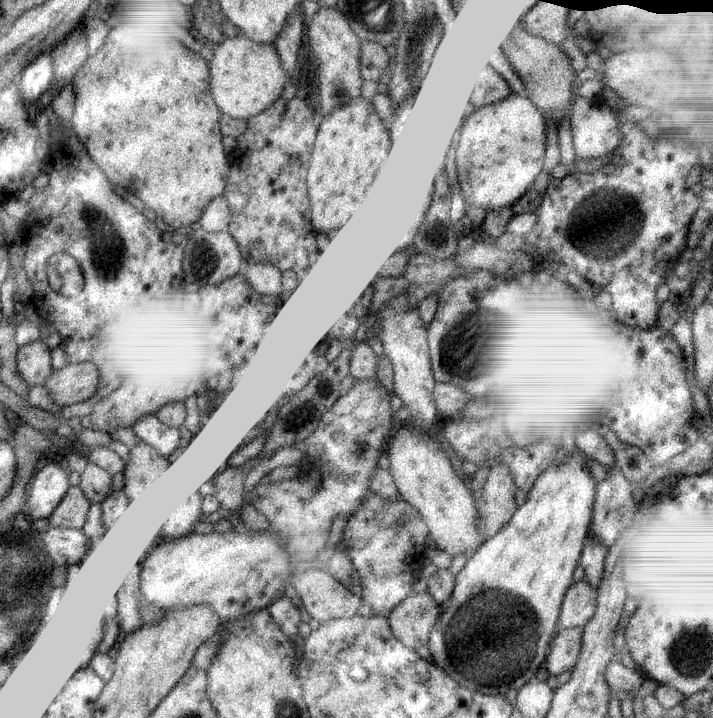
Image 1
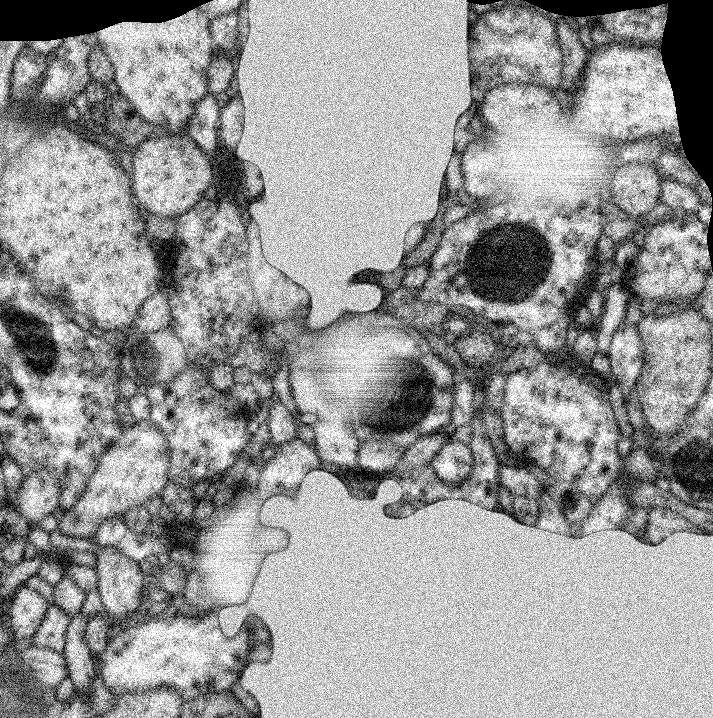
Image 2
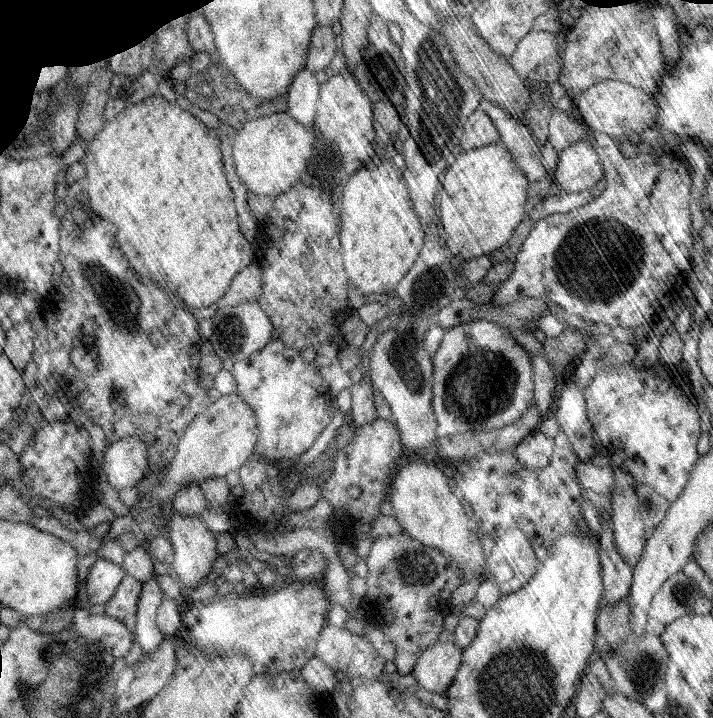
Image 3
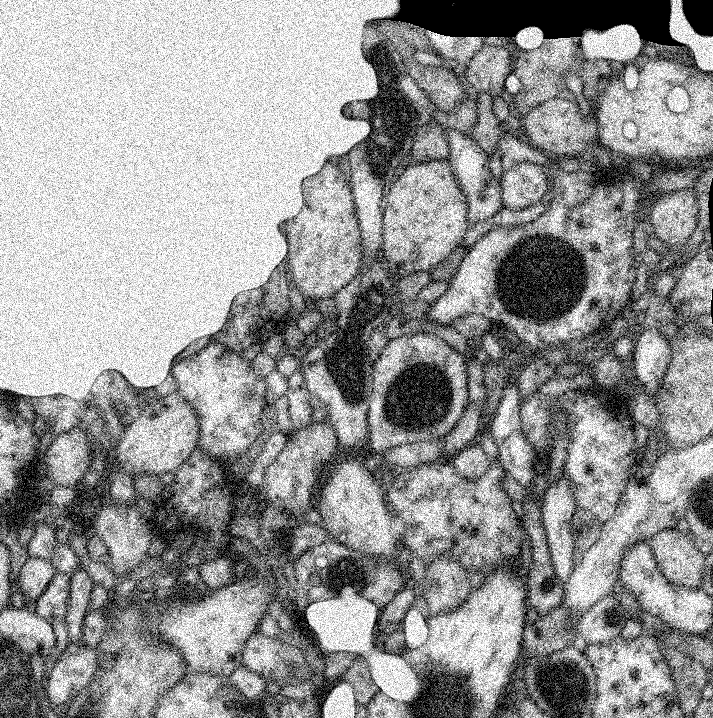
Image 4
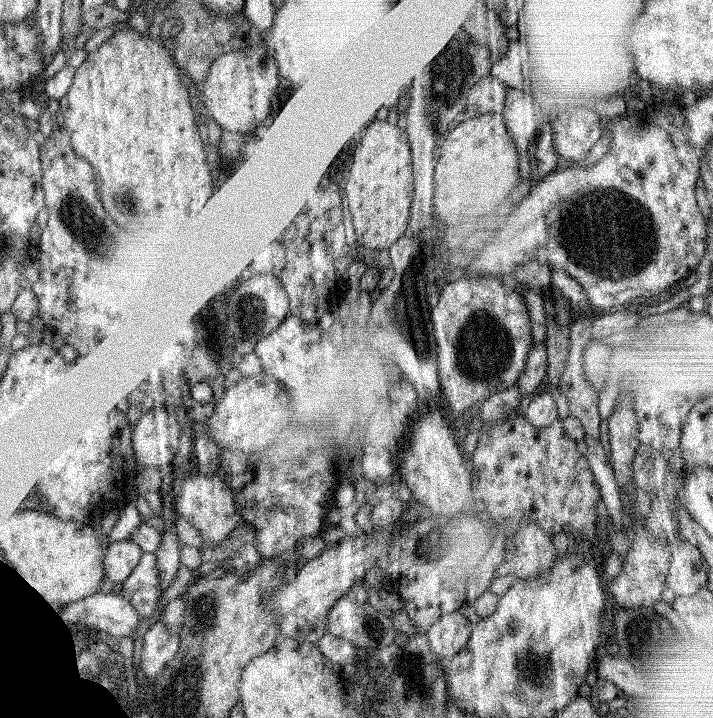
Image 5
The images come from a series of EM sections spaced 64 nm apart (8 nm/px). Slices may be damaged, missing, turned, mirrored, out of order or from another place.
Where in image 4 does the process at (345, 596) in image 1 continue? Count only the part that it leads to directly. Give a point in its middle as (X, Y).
(270, 659)

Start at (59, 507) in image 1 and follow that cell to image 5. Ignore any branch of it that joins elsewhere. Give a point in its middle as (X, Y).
(141, 589)

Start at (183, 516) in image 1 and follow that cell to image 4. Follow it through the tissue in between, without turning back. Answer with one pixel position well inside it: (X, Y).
(120, 527)

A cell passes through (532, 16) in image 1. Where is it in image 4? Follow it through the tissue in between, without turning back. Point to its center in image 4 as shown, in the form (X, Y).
(489, 72)

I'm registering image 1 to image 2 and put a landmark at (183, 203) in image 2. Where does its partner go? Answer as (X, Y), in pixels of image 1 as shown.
(259, 107)

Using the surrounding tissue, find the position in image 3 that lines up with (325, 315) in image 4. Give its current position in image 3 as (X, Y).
(385, 307)

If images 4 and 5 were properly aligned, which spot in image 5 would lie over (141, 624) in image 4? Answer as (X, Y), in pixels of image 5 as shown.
(228, 599)

